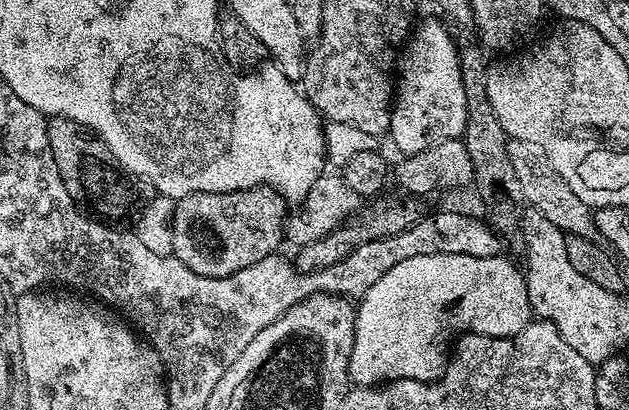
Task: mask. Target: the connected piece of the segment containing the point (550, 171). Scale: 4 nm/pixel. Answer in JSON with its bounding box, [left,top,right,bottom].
[507,139,600,242]

